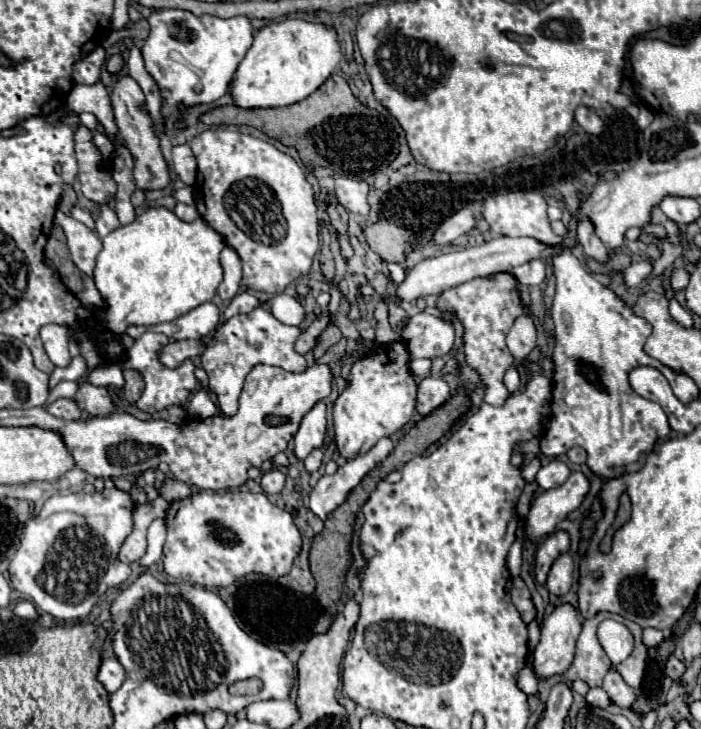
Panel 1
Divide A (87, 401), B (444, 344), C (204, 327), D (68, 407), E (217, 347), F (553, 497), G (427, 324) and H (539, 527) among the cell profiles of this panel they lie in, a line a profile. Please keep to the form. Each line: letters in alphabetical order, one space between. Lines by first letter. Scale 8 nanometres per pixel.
A
B G
C
D
E
F H

